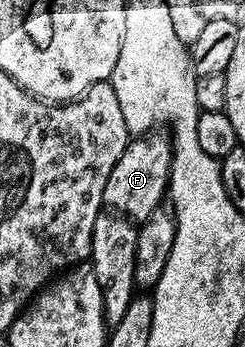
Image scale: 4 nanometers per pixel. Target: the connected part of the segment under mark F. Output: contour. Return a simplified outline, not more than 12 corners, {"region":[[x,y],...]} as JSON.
{"region":[[152,128],[128,141],[104,207],[136,224],[169,194],[173,142]]}

